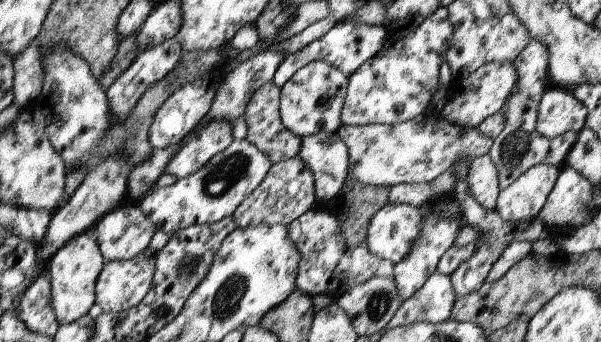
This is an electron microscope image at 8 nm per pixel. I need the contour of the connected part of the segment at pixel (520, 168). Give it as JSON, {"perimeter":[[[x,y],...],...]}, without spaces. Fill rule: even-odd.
{"perimeter":[[[531,40],[530,44],[512,62],[512,66],[516,68],[518,80],[516,80],[516,86],[512,88],[512,94],[508,96],[508,101],[501,108],[505,118],[504,128],[493,139],[492,148],[488,152],[496,170],[498,170],[500,191],[536,164],[546,163],[559,168],[565,166],[566,156],[577,139],[577,133],[572,131],[549,139],[536,130],[538,106],[542,102],[542,96],[544,96],[546,89],[551,85],[548,72],[548,50],[542,41]]]}

